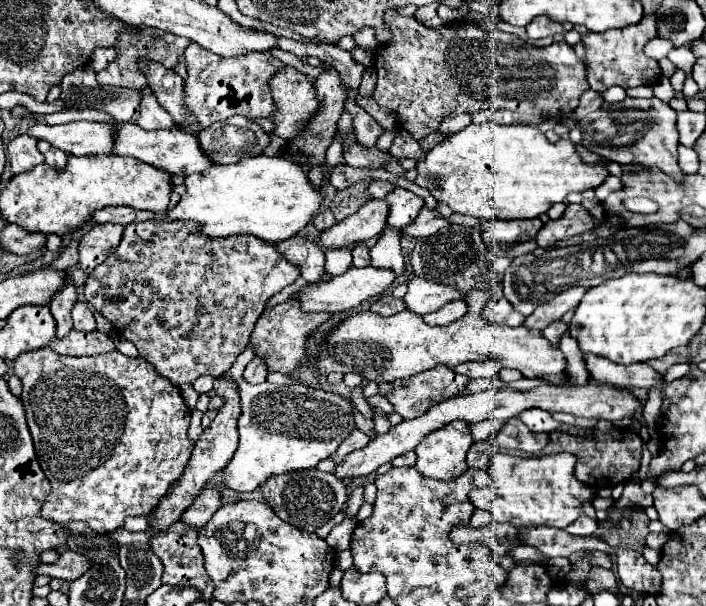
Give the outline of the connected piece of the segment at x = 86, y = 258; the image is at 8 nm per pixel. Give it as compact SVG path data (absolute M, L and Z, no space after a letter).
M98 224L88 230L80 240L80 268L90 274L98 264L102 264L122 240L122 224Z

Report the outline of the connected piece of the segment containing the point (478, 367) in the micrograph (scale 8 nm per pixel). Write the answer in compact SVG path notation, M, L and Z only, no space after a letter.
M486 360L486 362L466 362L454 368L456 374L464 374L468 378L492 378L498 374L500 362L498 360Z

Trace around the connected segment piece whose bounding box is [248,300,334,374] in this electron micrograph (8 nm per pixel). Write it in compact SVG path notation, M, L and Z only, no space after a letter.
M288 300L288 302L276 304L272 310L264 312L260 316L260 320L256 322L256 328L248 340L248 346L254 350L256 356L260 356L266 362L268 372L290 374L296 368L300 368L300 364L306 360L308 340L332 316L334 314L330 314L330 312L304 312L300 308L298 300Z

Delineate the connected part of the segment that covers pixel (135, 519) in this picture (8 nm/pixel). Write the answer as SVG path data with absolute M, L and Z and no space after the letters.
M132 516L132 518L126 518L124 528L130 532L144 532L146 530L144 522L146 522L146 516Z

